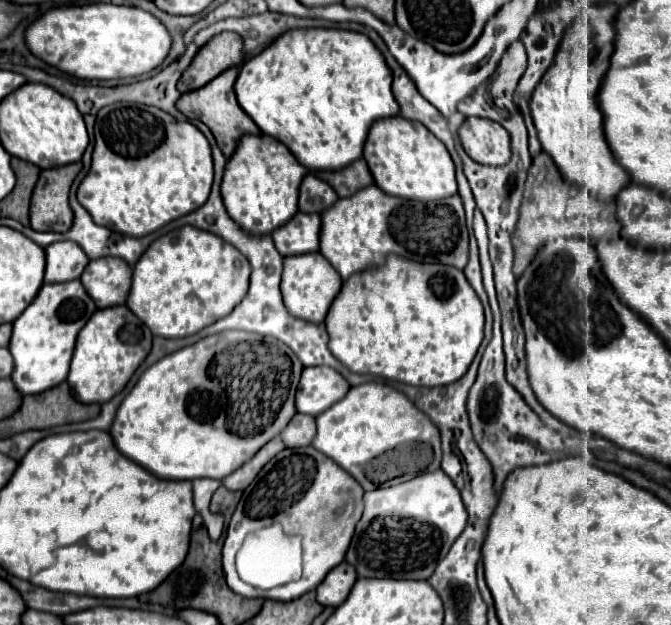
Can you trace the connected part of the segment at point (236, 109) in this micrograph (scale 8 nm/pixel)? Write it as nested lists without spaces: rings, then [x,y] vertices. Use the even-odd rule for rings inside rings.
[[[229,68],[227,72],[223,72],[223,76],[217,76],[215,80],[211,80],[211,84],[205,84],[203,88],[195,90],[195,92],[187,92],[179,98],[179,104],[177,108],[187,116],[187,118],[197,118],[209,126],[209,130],[213,132],[215,140],[217,140],[217,146],[221,148],[221,152],[231,158],[237,150],[237,144],[239,140],[245,136],[245,134],[255,134],[259,136],[259,128],[257,124],[243,112],[243,108],[239,106],[237,102],[237,96],[235,96],[235,80],[239,76],[239,70],[237,68]]]

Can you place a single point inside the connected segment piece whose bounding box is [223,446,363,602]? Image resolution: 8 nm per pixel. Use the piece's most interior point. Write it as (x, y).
(300, 489)

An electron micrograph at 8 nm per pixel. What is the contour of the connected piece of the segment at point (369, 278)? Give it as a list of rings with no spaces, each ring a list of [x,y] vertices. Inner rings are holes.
[[[391,256],[391,260],[387,260],[387,264],[383,268],[375,268],[375,272],[361,272],[359,276],[351,276],[351,280],[343,282],[343,288],[341,288],[339,296],[333,300],[333,304],[329,308],[325,326],[327,326],[327,332],[329,332],[331,354],[341,364],[345,364],[351,372],[355,372],[355,374],[375,374],[375,376],[381,376],[385,380],[397,380],[397,382],[403,382],[403,384],[409,384],[409,386],[435,388],[435,386],[447,386],[447,384],[465,376],[467,368],[471,366],[471,362],[477,354],[477,348],[481,346],[485,320],[483,320],[483,306],[481,306],[475,290],[469,286],[469,282],[467,282],[467,278],[461,270],[443,268],[443,264],[427,264],[425,266],[425,264],[415,264],[415,262],[403,260],[399,256]]]

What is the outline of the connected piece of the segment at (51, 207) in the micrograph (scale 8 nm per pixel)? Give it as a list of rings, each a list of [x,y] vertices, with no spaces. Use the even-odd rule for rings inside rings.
[[[81,162],[41,170],[39,182],[31,198],[31,228],[67,232],[73,224],[73,210],[69,206],[69,188],[83,168]]]

